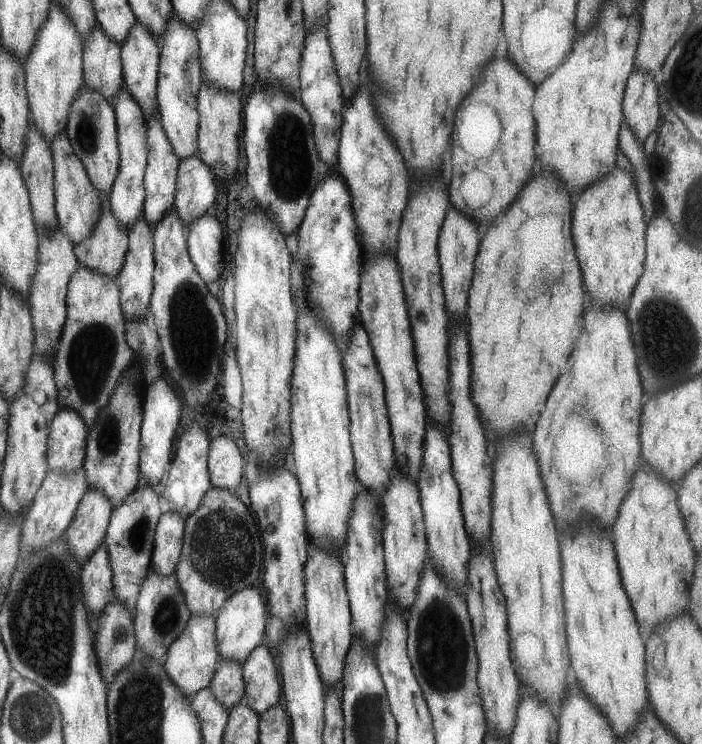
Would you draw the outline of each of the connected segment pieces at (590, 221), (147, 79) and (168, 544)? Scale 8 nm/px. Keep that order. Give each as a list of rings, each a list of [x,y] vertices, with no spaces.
[[[614,166],[612,172],[588,184],[574,202],[572,236],[582,276],[594,304],[625,309],[643,271],[647,224],[634,177]]]
[[[140,22],[132,26],[132,30],[128,32],[124,44],[120,47],[120,62],[122,62],[122,70],[124,72],[125,88],[130,92],[130,96],[142,108],[145,122],[152,114],[158,111],[158,100],[156,100],[156,91],[158,88],[158,65],[159,65],[160,48],[159,41],[148,32],[148,28],[144,28]]]
[[[172,510],[162,513],[156,528],[150,571],[154,570],[160,576],[175,574],[181,555],[186,520],[187,518]]]

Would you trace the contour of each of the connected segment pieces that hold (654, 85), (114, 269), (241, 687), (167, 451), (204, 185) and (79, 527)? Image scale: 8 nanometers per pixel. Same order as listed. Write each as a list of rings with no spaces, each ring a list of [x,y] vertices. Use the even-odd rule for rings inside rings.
[[[634,69],[624,91],[624,120],[634,132],[636,140],[640,140],[640,144],[643,145],[650,133],[655,132],[661,123],[658,85],[656,77]]]
[[[109,194],[101,196],[100,220],[80,244],[74,245],[74,254],[80,265],[117,278],[128,250],[128,233],[120,228],[116,216],[112,216]]]
[[[238,660],[218,661],[217,672],[211,680],[212,696],[216,696],[216,700],[220,700],[220,704],[224,704],[228,710],[244,702],[245,684],[242,666],[242,662]]]
[[[163,377],[156,378],[150,386],[144,389],[145,401],[143,402],[141,436],[140,436],[140,472],[146,482],[160,489],[165,475],[170,468],[172,446],[176,439],[176,429],[182,416],[182,401],[174,388]]]
[[[198,154],[179,160],[174,192],[175,209],[185,229],[194,218],[208,212],[216,200],[217,192],[216,178]]]
[[[88,488],[66,529],[68,552],[84,566],[106,536],[112,506],[100,488]]]

